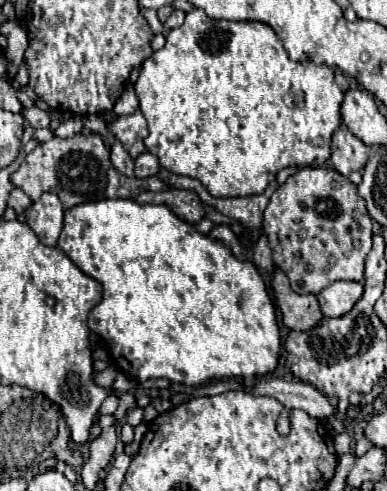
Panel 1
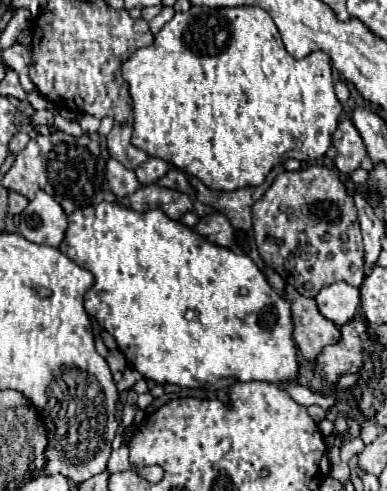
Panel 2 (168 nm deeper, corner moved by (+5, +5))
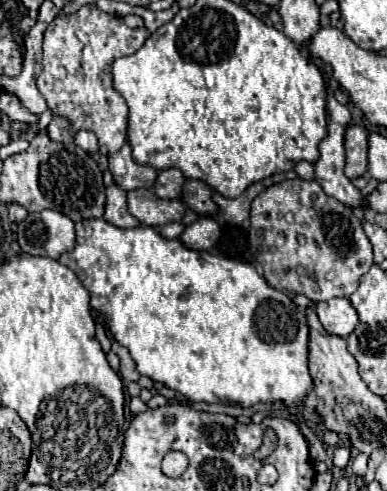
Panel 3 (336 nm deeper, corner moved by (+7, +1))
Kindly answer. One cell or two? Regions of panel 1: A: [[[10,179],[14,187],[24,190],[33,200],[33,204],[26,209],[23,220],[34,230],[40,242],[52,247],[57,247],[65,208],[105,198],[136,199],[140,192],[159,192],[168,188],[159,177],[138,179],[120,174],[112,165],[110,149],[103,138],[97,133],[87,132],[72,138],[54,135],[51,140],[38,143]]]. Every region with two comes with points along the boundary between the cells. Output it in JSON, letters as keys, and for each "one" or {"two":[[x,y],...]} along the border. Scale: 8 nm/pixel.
{"A":{"two":[[33,202],[45,191],[52,190],[64,208]]}}

